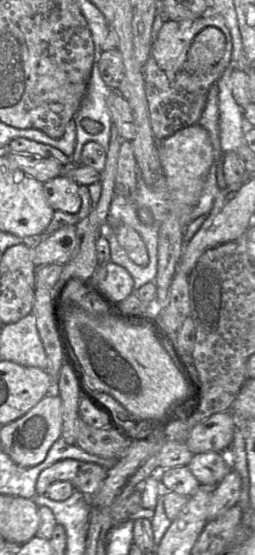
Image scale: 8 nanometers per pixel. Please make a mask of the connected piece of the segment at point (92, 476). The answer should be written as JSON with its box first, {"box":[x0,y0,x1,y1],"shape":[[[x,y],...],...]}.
{"box":[36,459,107,497],"shape":[[[63,459],[44,469],[36,482],[36,494],[45,495],[48,487],[56,481],[69,481],[77,491],[93,497],[107,476],[103,466],[76,459]]]}

